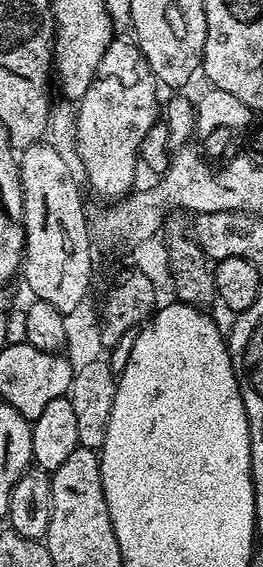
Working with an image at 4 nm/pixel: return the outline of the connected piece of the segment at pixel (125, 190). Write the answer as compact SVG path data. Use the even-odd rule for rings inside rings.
M115 38L105 50L89 90L85 90L83 97L77 101L75 152L83 163L83 172L87 175L92 190L97 195L104 196L107 202L115 202L132 191L135 167L138 169L141 164L139 147L145 134L149 134L149 130L161 116L161 96L159 100L158 90L160 91L155 75L152 74L149 62L143 57L139 45L131 38Z

